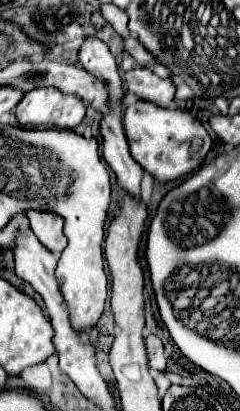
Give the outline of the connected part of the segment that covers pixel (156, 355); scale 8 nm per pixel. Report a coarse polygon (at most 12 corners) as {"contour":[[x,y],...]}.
{"contour":[[148,335],[150,367],[164,371],[168,357],[160,337]]}

